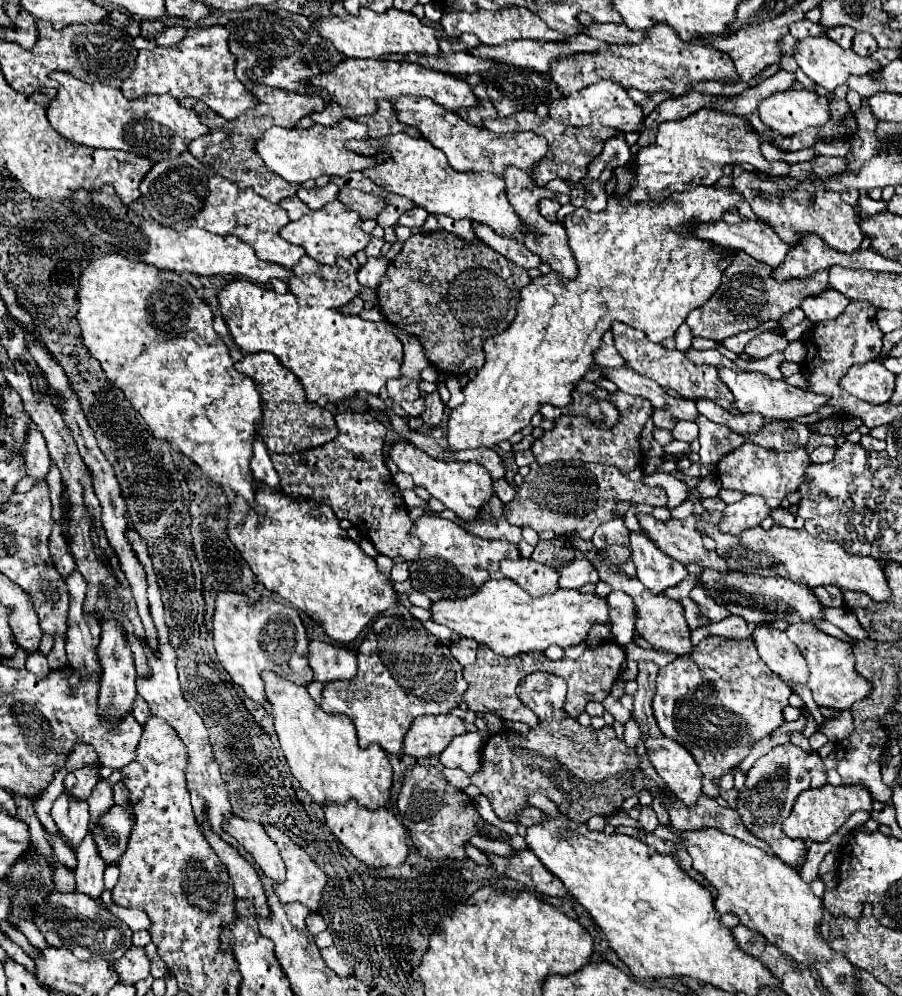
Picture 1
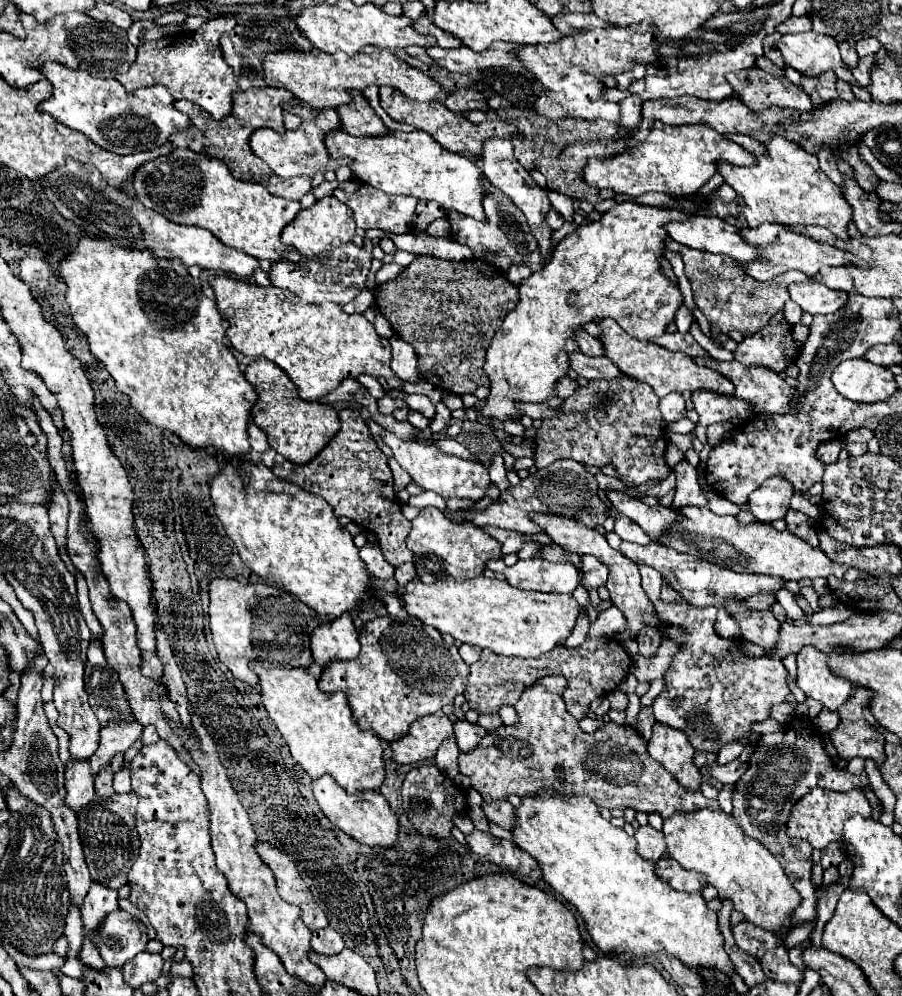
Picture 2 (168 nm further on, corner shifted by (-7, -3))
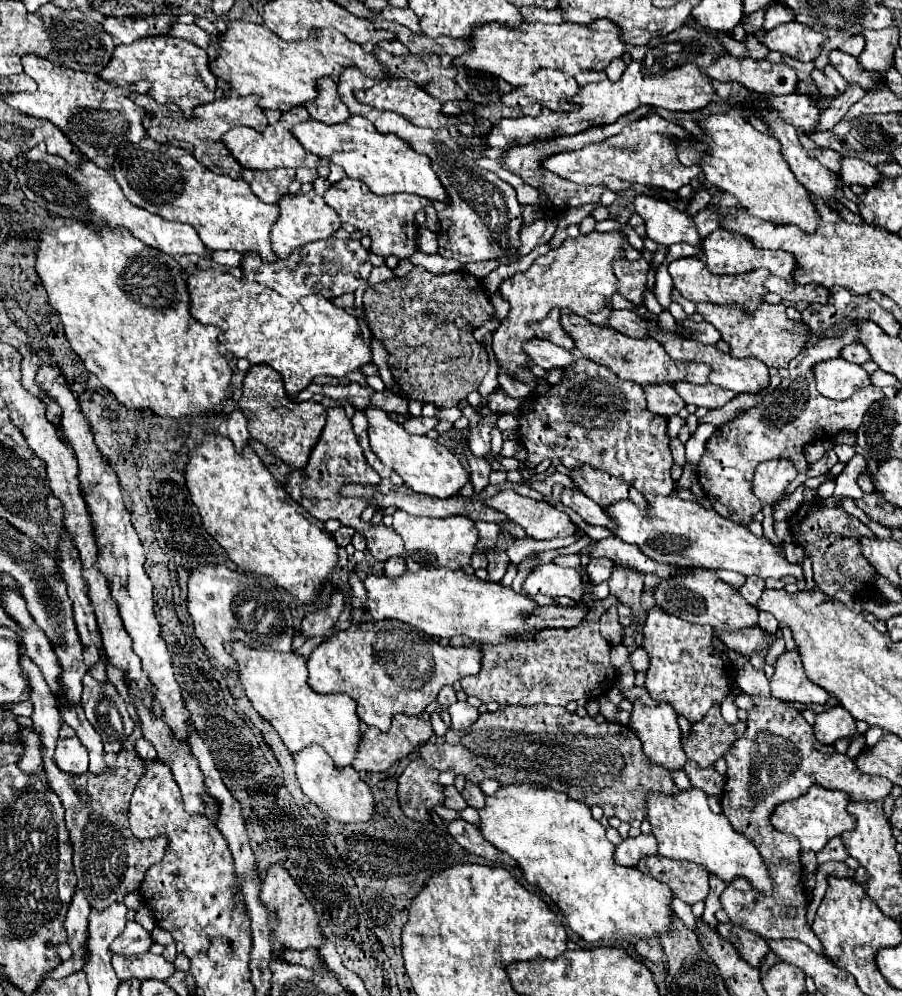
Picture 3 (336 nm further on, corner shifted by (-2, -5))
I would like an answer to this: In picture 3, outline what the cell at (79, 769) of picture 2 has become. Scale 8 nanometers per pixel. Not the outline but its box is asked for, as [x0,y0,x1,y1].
[54,737,88,775]

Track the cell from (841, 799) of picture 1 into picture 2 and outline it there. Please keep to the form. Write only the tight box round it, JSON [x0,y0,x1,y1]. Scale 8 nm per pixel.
[787,787,871,849]

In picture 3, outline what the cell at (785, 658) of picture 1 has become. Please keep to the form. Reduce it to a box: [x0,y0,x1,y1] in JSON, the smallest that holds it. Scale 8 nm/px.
[654,569,758,631]

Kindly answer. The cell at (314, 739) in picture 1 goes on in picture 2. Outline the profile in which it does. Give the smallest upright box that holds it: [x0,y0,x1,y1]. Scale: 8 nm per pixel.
[251,665,385,793]

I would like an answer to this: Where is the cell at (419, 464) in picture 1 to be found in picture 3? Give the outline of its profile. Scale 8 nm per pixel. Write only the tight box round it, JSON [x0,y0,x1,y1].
[366,405,470,499]

